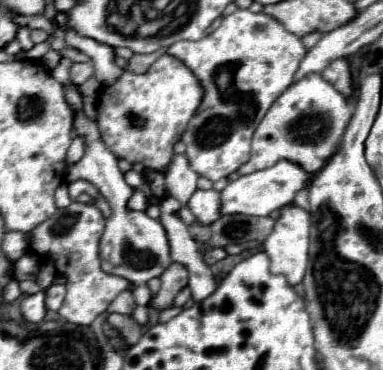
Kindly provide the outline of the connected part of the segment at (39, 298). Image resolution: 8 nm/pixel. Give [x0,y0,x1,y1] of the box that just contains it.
[21,291,47,323]

